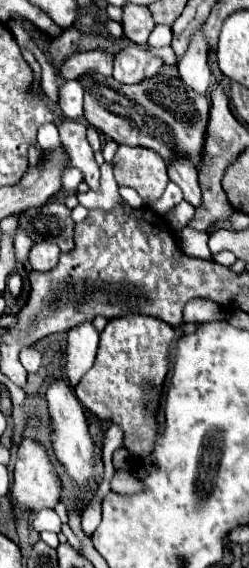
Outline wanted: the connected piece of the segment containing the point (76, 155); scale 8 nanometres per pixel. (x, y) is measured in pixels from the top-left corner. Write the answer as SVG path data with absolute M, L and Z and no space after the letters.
M62 121L60 123L60 141L68 153L70 165L78 167L84 173L84 181L90 185L92 191L98 191L98 165L94 161L92 147L86 141L86 127L76 121Z

